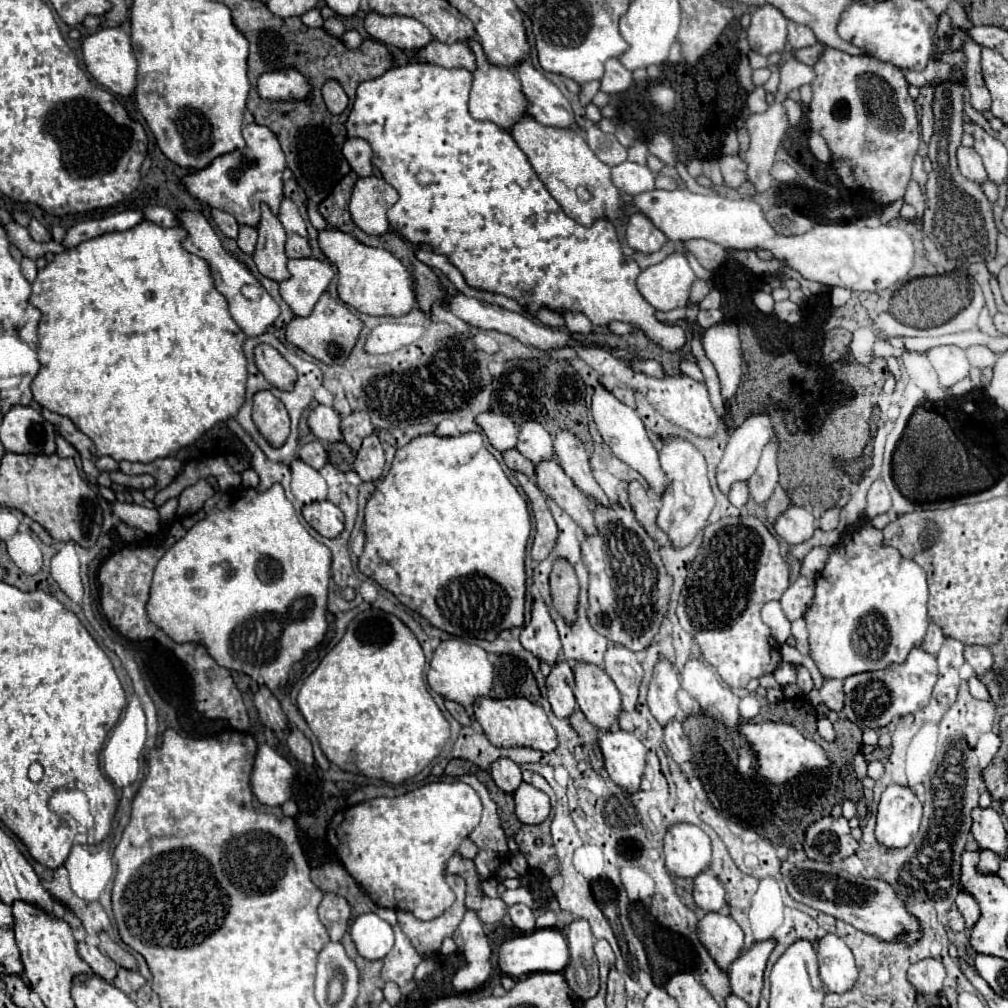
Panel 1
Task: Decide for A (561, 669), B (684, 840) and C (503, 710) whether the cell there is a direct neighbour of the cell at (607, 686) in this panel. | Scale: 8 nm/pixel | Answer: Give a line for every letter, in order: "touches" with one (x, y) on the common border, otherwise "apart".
A: touches (573, 686)
B: apart
C: apart

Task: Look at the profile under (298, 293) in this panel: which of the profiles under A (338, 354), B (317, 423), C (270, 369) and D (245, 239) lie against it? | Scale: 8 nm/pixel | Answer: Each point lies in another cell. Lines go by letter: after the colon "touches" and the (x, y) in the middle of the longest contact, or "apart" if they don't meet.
A: touches (312, 309)
B: apart
C: apart
D: apart

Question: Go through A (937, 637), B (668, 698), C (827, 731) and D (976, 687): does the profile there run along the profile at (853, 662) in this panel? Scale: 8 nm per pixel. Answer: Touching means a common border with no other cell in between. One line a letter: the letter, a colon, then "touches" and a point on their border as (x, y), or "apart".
A: touches (925, 633)
B: apart
C: apart
D: apart

